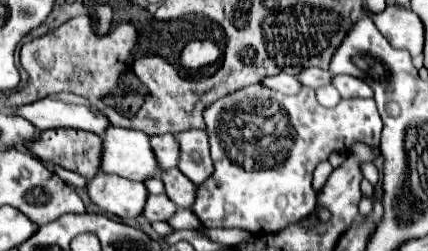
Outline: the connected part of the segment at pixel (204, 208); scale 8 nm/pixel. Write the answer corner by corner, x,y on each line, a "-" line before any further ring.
263,85
241,87
207,105
203,119
211,147
213,175
197,185
197,195
191,211
207,227
237,227
257,235
279,231
285,225
307,217
315,209
315,189
311,187
311,179
317,163
327,161
333,151
347,153
353,143
375,147
379,145
381,135
381,117
373,99
341,99
337,107
325,109
317,103
311,87
301,87
301,91
291,97
273,93
273,89
265,89

